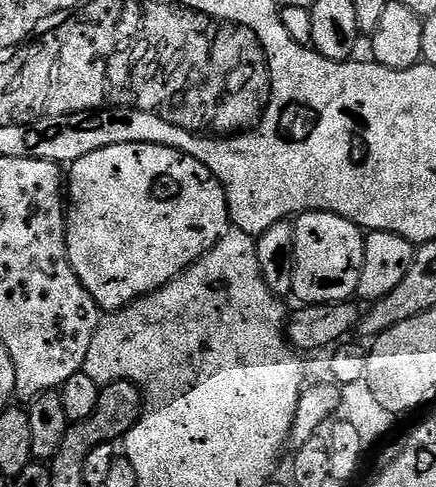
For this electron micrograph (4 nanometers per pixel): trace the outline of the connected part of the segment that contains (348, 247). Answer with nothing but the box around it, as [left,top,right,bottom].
[292,210,365,306]

